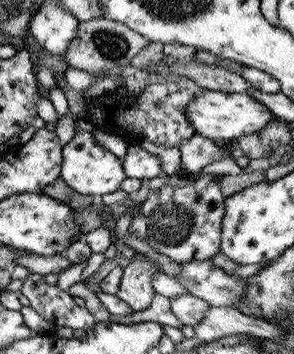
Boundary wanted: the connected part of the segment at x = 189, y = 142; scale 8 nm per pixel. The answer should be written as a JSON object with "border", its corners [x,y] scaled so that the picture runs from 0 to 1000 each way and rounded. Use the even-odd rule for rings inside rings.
{"border":[[[653,381],[609,407],[612,480],[639,492],[680,483],[694,469],[755,446],[799,446],[810,429],[776,427],[748,415],[741,398],[724,398],[680,381]]]}

